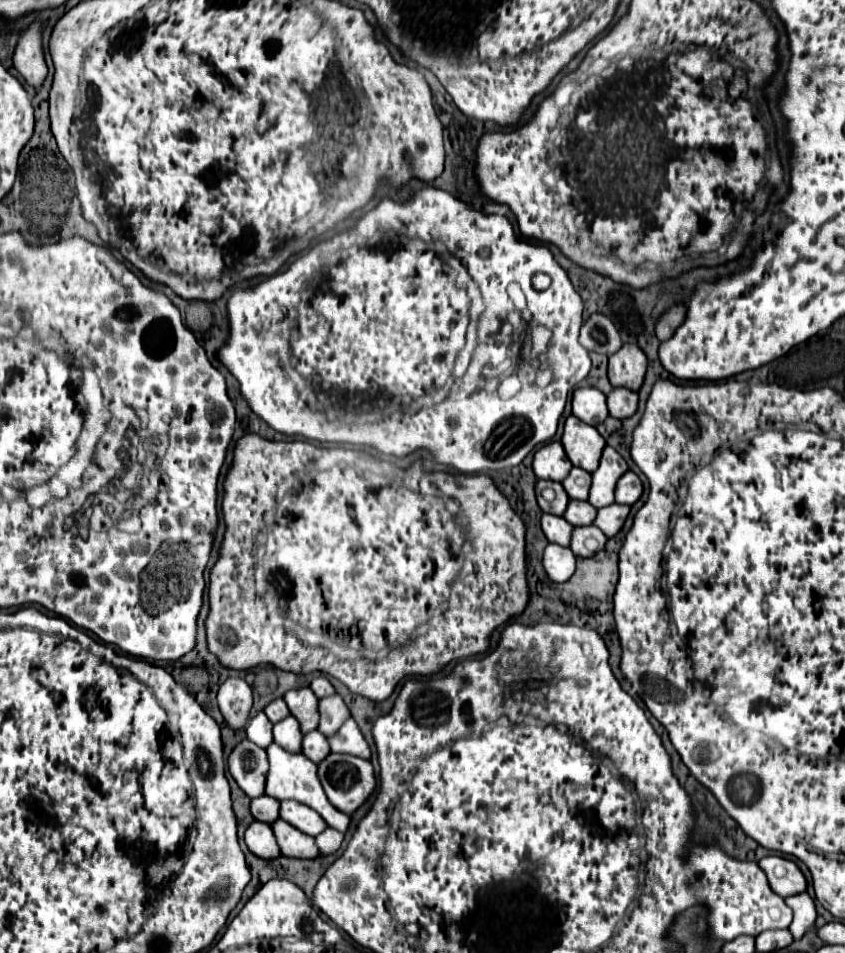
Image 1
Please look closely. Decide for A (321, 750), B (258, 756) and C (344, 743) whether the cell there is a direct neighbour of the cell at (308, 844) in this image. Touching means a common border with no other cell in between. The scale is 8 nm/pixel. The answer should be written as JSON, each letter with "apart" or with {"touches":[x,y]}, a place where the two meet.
{"A":"apart","B":"apart","C":"apart"}

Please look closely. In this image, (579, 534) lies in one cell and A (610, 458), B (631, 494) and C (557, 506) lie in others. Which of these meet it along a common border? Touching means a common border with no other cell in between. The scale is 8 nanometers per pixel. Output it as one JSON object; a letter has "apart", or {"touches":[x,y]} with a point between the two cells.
{"A":"apart","B":"apart","C":"apart"}

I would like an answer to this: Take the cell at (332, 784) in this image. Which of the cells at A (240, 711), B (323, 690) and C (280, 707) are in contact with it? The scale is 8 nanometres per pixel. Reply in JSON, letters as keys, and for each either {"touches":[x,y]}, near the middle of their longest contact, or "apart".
{"A":"apart","B":"apart","C":"apart"}

